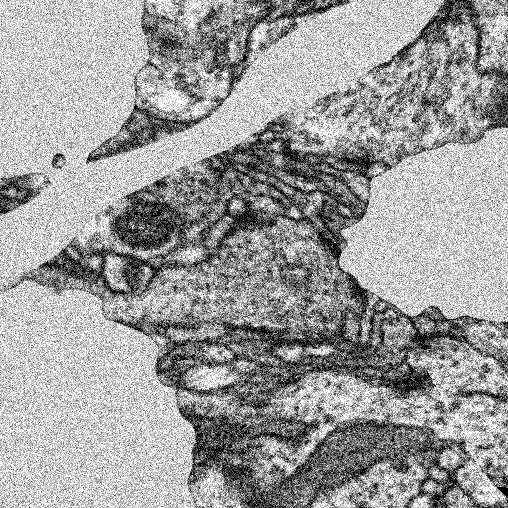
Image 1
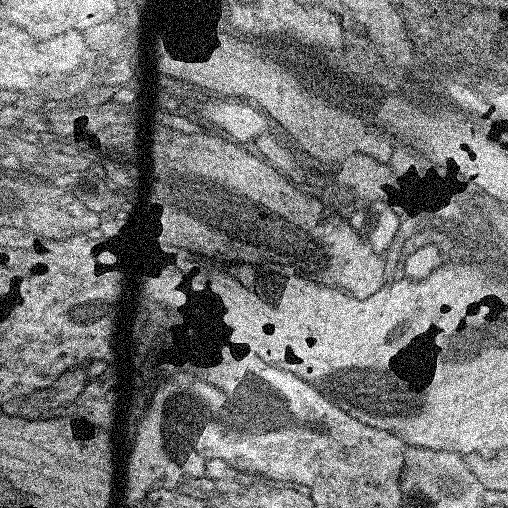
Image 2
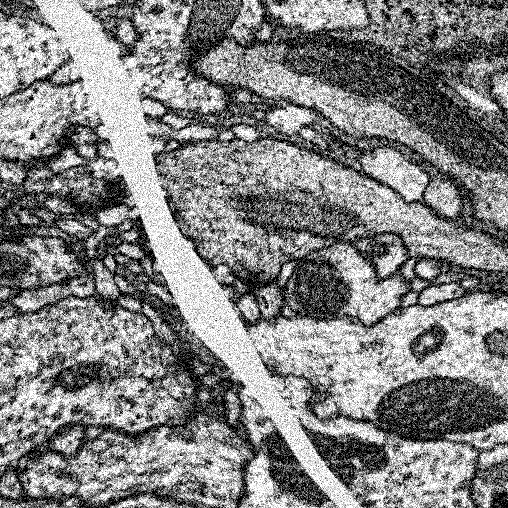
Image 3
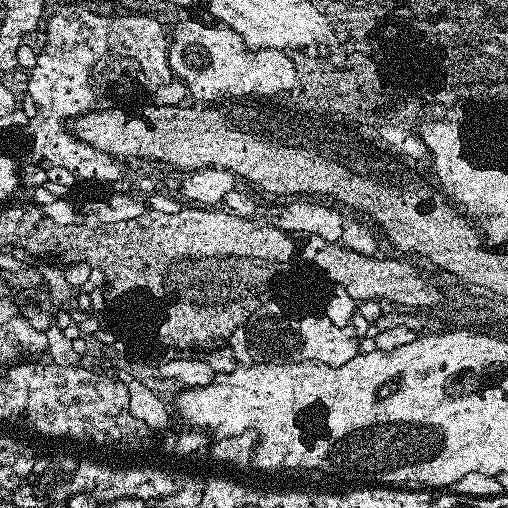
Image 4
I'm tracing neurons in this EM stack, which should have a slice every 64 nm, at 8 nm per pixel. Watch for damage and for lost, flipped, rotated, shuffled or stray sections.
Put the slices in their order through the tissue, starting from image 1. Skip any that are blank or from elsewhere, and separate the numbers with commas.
1, 3, 4, 2

